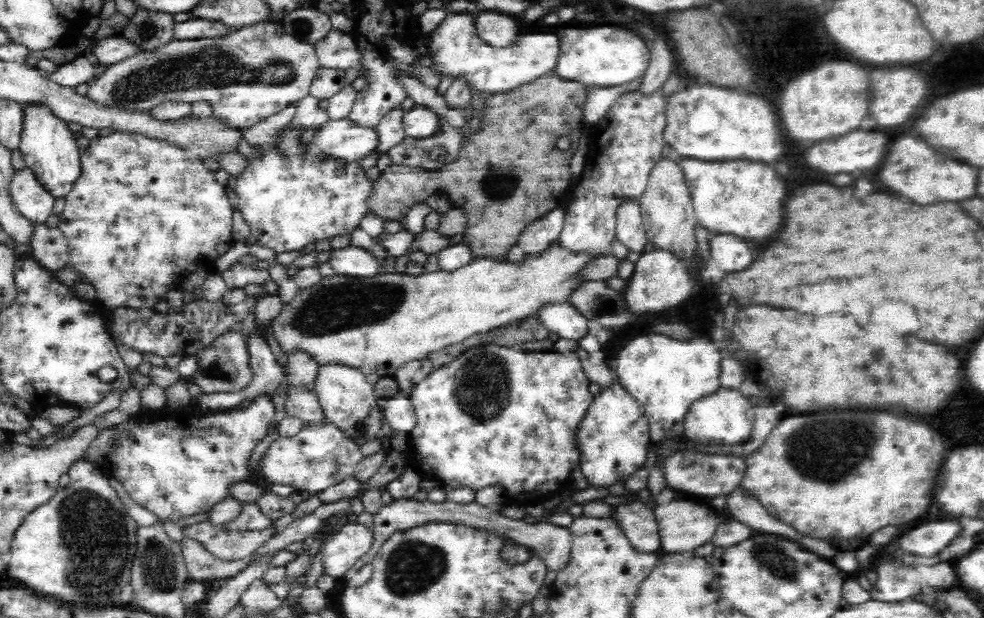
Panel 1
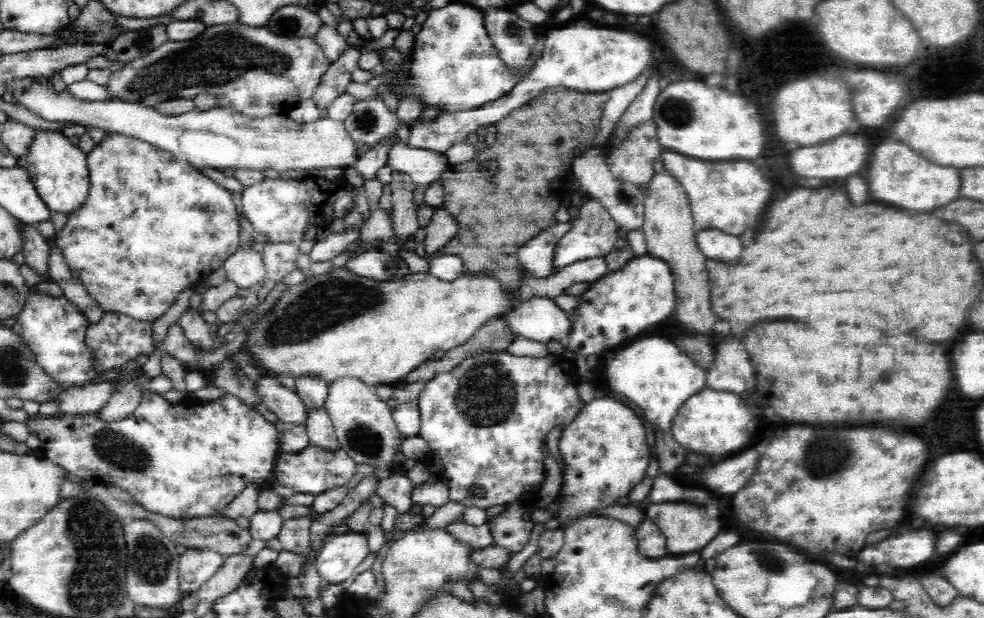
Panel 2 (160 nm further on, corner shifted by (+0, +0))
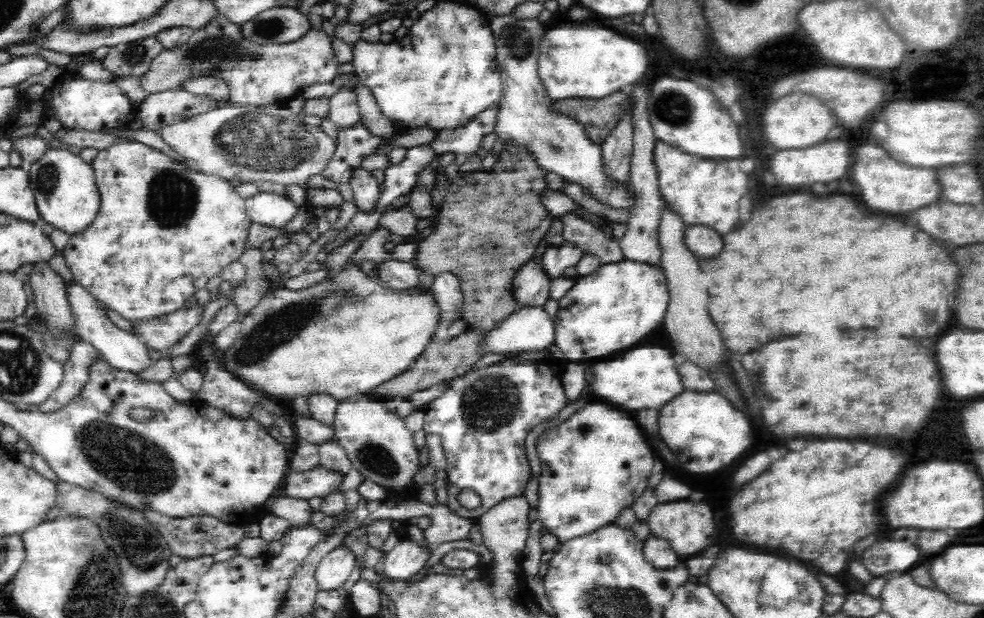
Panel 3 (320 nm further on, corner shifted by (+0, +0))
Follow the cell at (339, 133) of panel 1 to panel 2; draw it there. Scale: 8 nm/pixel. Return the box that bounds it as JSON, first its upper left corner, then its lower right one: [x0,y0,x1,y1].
[6,77,357,174]

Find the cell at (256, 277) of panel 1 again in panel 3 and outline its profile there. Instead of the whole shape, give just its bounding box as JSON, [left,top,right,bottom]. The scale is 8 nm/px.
[128,305,203,354]

